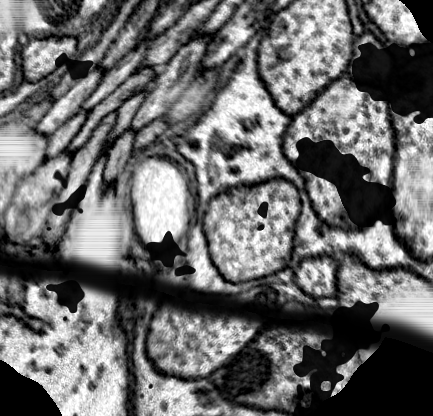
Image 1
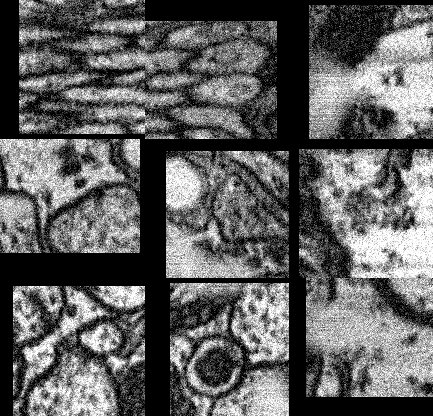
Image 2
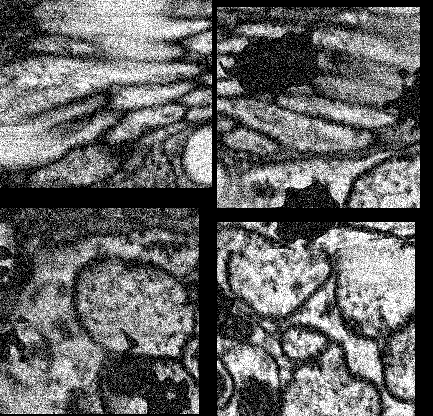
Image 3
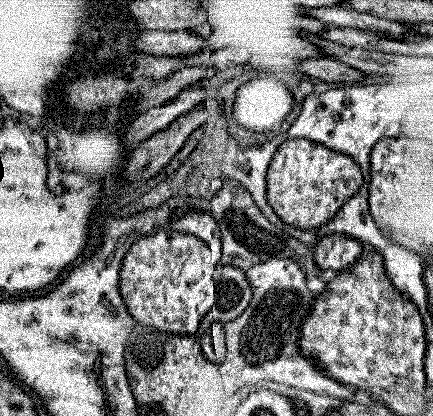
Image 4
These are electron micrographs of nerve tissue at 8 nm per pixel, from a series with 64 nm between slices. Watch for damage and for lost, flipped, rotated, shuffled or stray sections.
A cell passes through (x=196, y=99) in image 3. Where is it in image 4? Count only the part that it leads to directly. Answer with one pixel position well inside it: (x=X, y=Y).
(x=299, y=49)

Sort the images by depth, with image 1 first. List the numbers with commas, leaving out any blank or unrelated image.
1, 2, 4, 3

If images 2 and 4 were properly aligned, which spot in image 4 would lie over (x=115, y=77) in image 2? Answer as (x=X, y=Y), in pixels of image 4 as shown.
(x=328, y=17)

